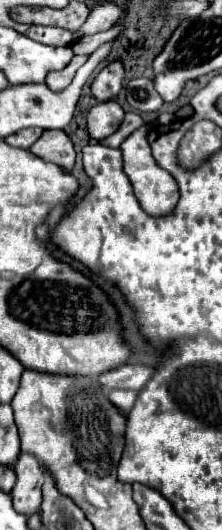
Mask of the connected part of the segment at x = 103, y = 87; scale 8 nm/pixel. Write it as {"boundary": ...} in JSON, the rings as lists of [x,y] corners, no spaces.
{"boundary":[[[112,62],[108,64],[92,82],[92,94],[98,102],[108,102],[114,100],[118,96],[118,92],[122,90],[122,76],[124,76],[124,68],[120,62]]]}

